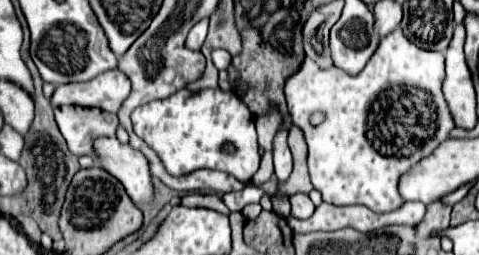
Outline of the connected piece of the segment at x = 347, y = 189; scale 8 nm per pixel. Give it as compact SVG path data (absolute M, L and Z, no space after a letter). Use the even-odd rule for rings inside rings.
M401 27L379 41L379 47L359 75L349 75L337 67L321 69L315 61L305 57L301 67L285 81L285 101L293 125L297 125L305 135L309 177L313 189L321 193L325 203L339 207L365 205L375 213L393 211L403 203L397 193L397 177L401 177L409 165L415 165L421 157L427 157L441 141L447 139L449 131L455 129L441 93L443 77L443 53L413 45L403 35ZM313 111L323 111L327 115L327 119L317 127L309 123L309 115Z

